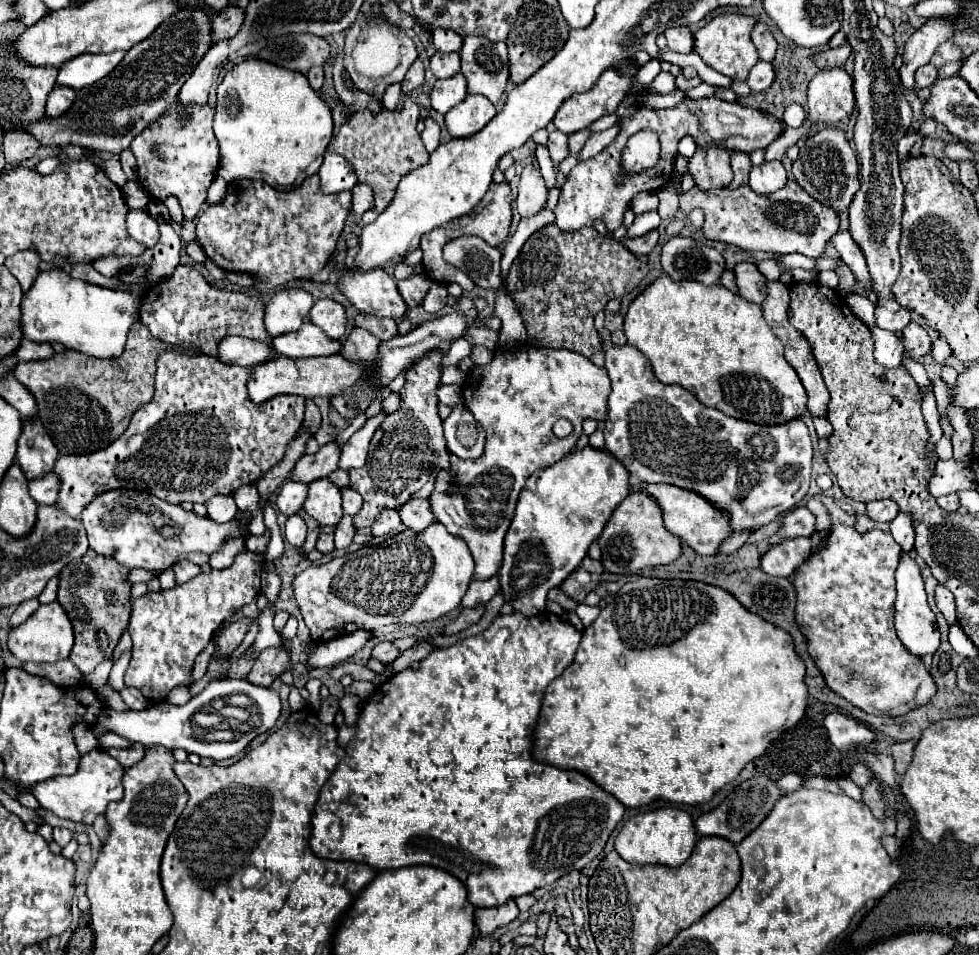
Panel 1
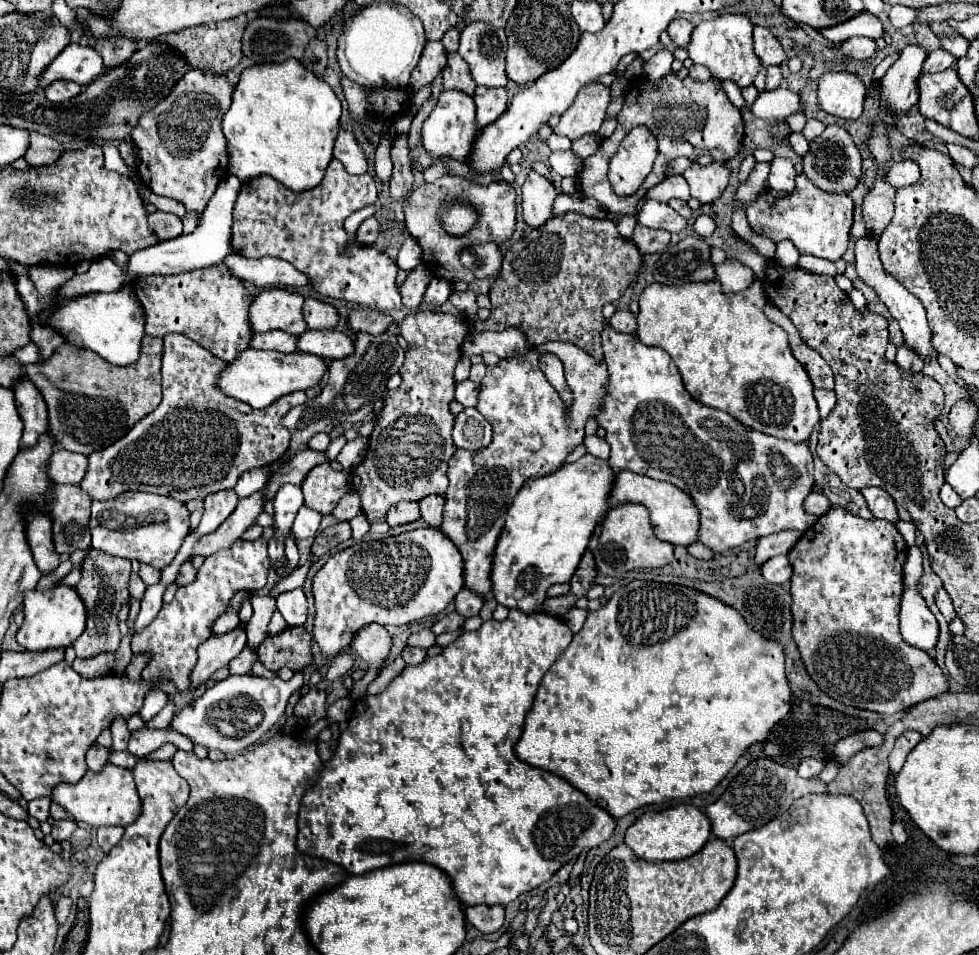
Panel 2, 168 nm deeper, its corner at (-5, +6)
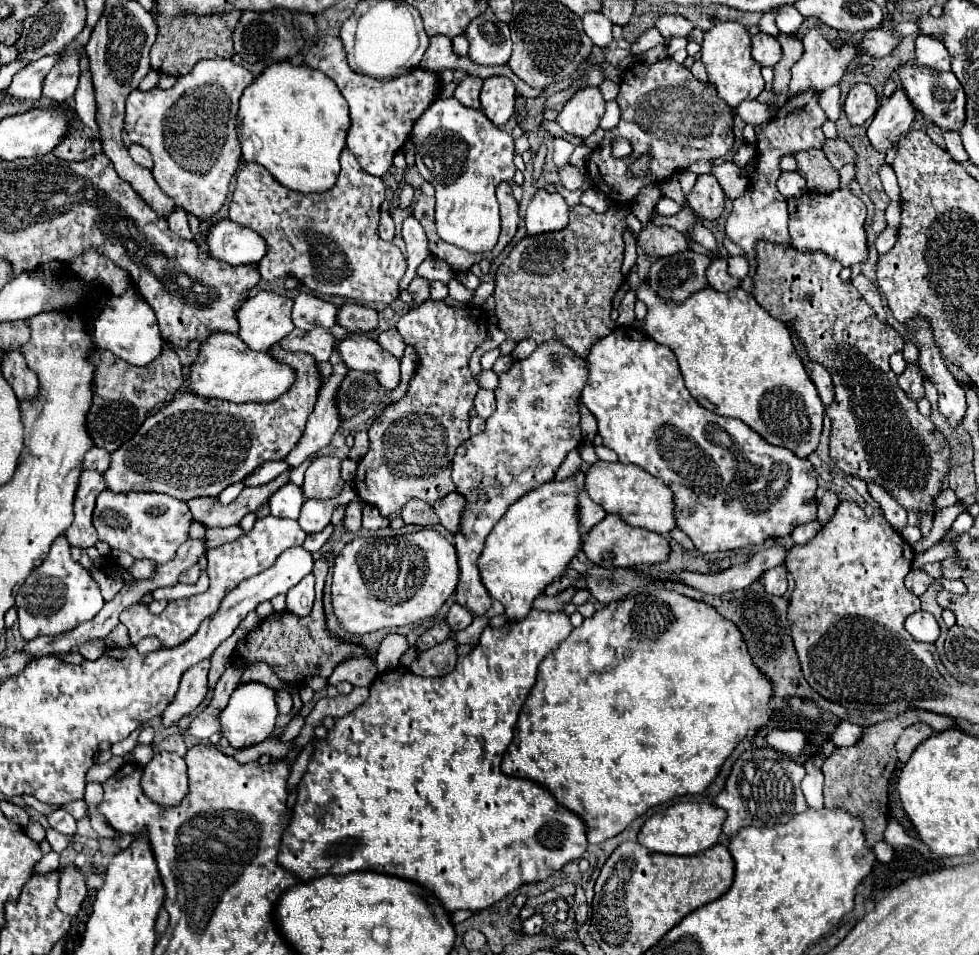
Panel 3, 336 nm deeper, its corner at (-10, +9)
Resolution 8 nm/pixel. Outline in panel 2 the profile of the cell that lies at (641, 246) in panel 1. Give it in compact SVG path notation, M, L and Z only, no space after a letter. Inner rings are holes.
M636 225L634 233L632 233L632 241L636 243L636 247L644 255L646 253L658 253L670 243L670 233L666 233L662 229L648 229L648 227Z

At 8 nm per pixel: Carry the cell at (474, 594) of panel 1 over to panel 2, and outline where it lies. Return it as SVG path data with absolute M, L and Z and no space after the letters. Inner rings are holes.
M468 587L460 589L458 597L456 597L456 611L464 617L474 617L480 613L484 605L484 595L478 595L474 591L470 591Z

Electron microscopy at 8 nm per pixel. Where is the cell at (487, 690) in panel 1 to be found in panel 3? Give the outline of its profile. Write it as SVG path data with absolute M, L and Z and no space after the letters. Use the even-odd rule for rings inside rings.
M531 610L525 620L521 622L505 622L501 628L485 628L479 644L475 650L467 656L461 656L457 662L457 668L443 676L443 678L421 678L407 670L405 666L397 666L389 672L383 672L375 678L371 684L371 694L369 698L349 712L347 716L335 718L335 728L327 732L323 740L315 744L315 750L311 754L309 766L297 786L297 802L291 812L289 826L283 830L283 842L279 848L279 866L295 874L301 882L309 882L315 878L321 878L325 874L349 874L349 872L379 872L379 874L389 874L395 878L403 878L409 882L415 882L423 886L431 896L439 900L439 904L447 912L455 910L483 910L489 908L491 904L499 902L503 896L511 894L517 890L521 884L529 882L539 882L549 878L553 872L561 870L567 862L577 860L583 856L587 848L587 836L583 834L583 822L575 818L575 814L567 814L543 786L535 786L535 782L525 782L519 778L507 778L499 768L503 754L507 750L507 744L513 740L513 730L517 724L519 710L525 702L525 696L531 692L529 688L533 686L537 678L537 668L539 662L555 650L569 634L573 626L569 618L563 612L539 612Z

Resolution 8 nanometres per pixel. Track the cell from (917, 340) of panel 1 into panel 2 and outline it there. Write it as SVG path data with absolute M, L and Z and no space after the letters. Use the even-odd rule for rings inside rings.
M902 343L902 345L898 347L896 361L898 361L900 369L910 369L912 373L916 373L916 371L920 371L920 369L924 367L924 361L920 359L920 355L918 355L914 349L910 349L906 343Z

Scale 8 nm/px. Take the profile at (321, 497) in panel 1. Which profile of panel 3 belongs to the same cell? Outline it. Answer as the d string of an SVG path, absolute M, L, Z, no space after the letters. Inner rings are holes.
M335 456L315 458L305 470L303 494L307 498L317 498L317 500L333 498L345 484L339 476L339 470L341 470L341 460Z

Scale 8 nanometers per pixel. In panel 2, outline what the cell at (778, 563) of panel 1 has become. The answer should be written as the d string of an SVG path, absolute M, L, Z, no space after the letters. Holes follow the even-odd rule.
M776 555L772 559L768 559L764 565L762 565L762 575L766 577L766 581L770 583L776 583L776 585L782 585L786 581L790 581L792 577L792 565L788 561L788 555Z

